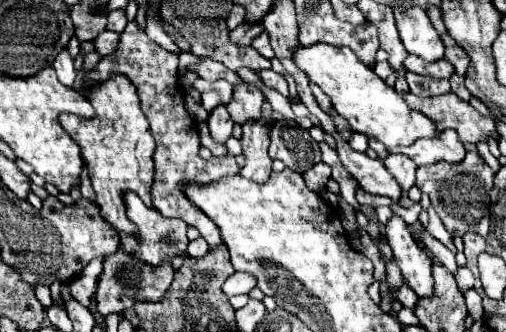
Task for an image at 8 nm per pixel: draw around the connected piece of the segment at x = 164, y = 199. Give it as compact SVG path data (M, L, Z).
M130 20L126 30L122 32L120 44L114 50L114 54L104 56L98 66L92 72L92 80L98 78L108 78L108 74L118 72L126 74L132 84L138 88L140 104L142 110L150 122L152 136L156 140L156 152L152 156L154 160L154 184L152 184L152 204L154 208L168 218L180 218L186 224L194 226L200 236L208 242L210 250L220 248L220 232L216 230L216 224L206 218L196 206L192 206L184 194L182 186L184 182L214 182L220 176L228 174L238 174L240 166L236 164L232 154L226 156L212 156L210 160L204 160L198 150L200 150L200 138L196 130L196 122L190 118L190 114L184 108L184 90L178 84L178 54L168 52L160 48L156 42L148 38L148 34L138 26L136 20Z

